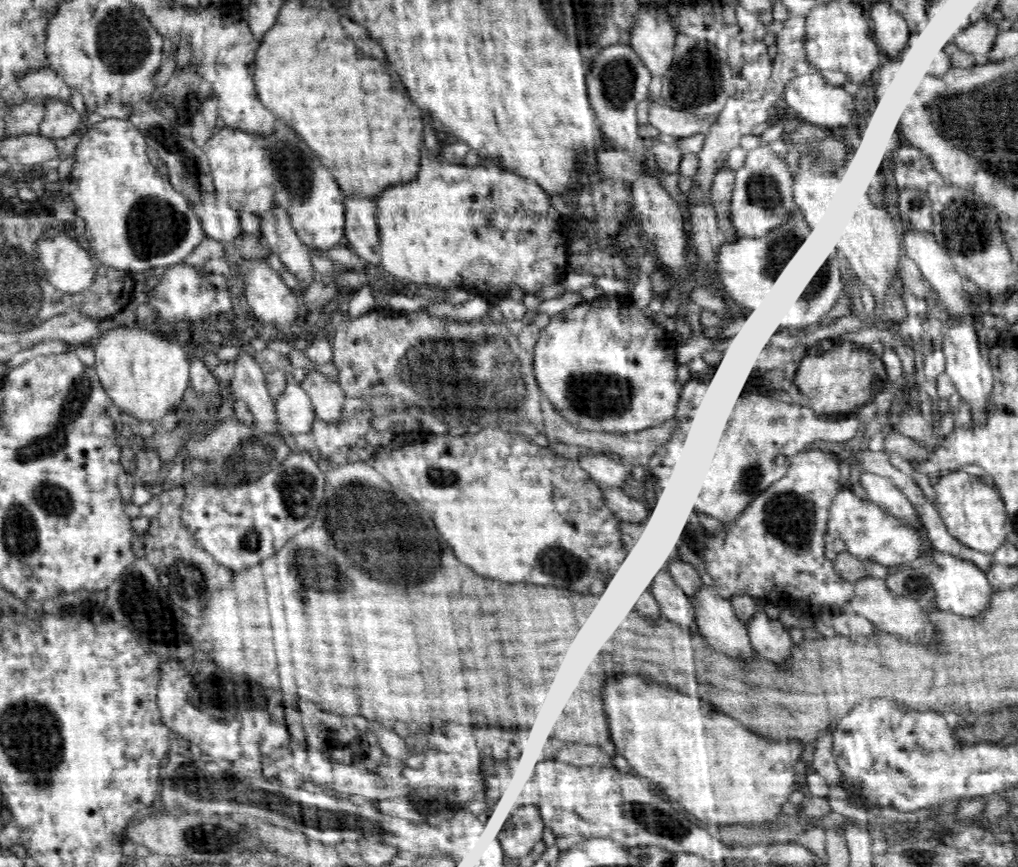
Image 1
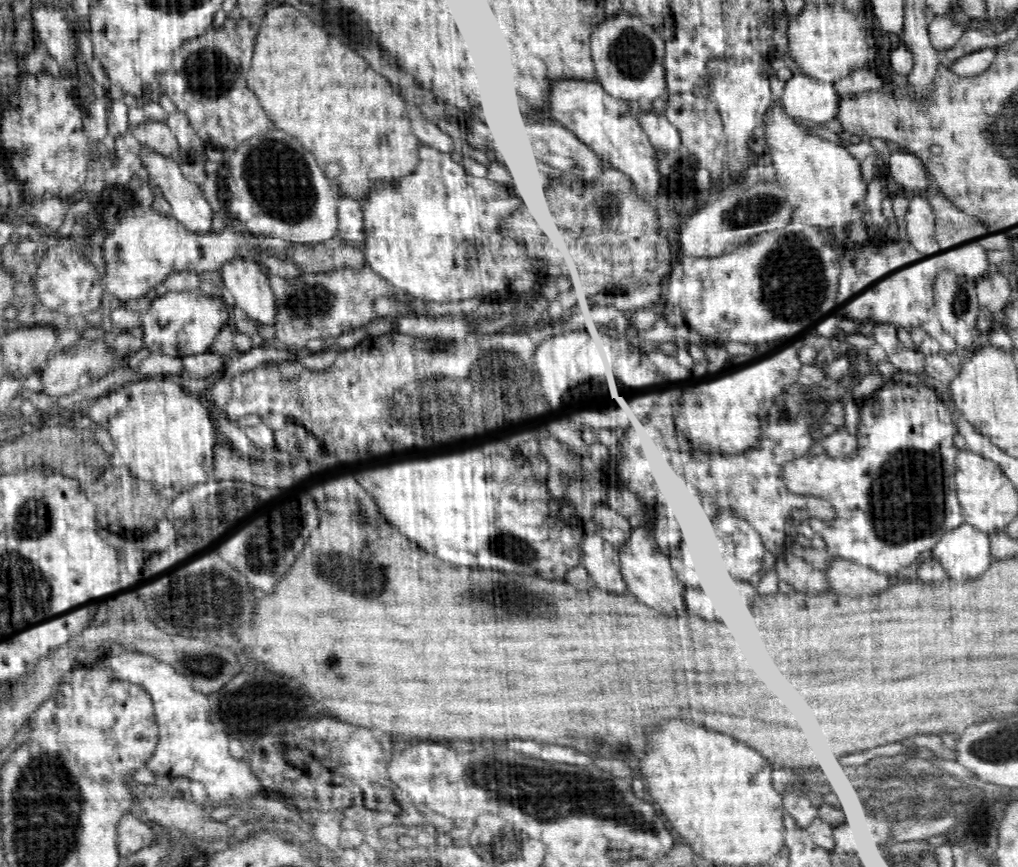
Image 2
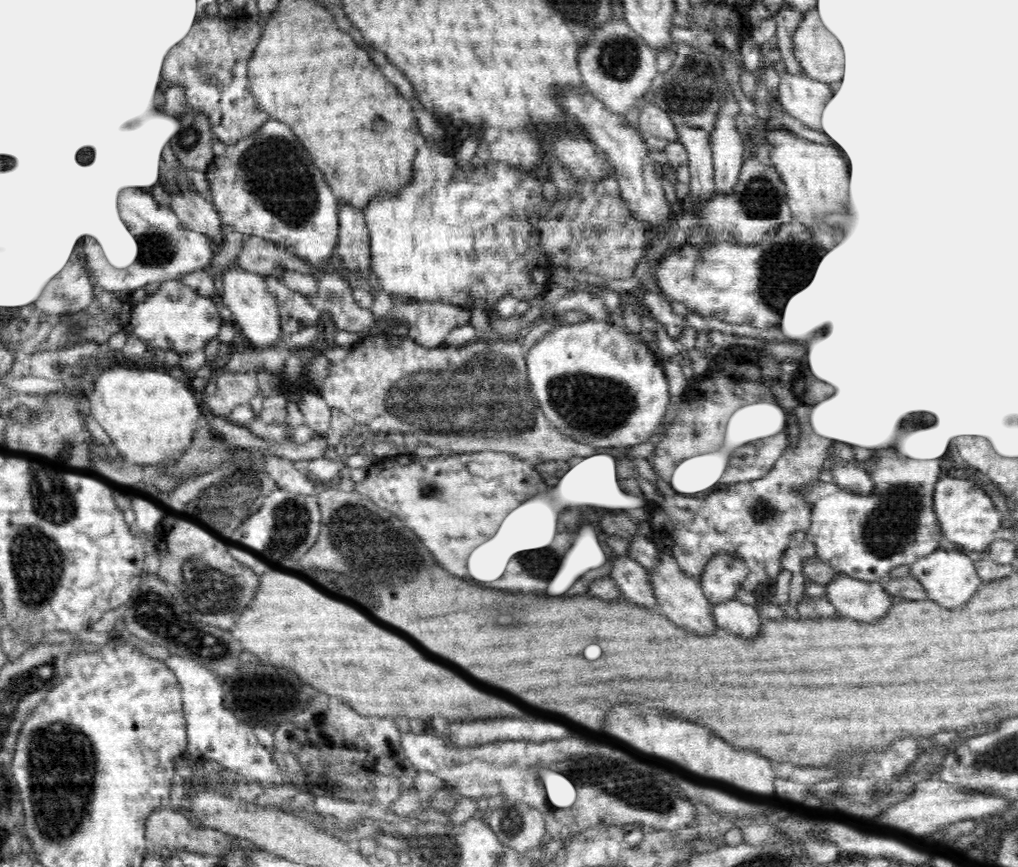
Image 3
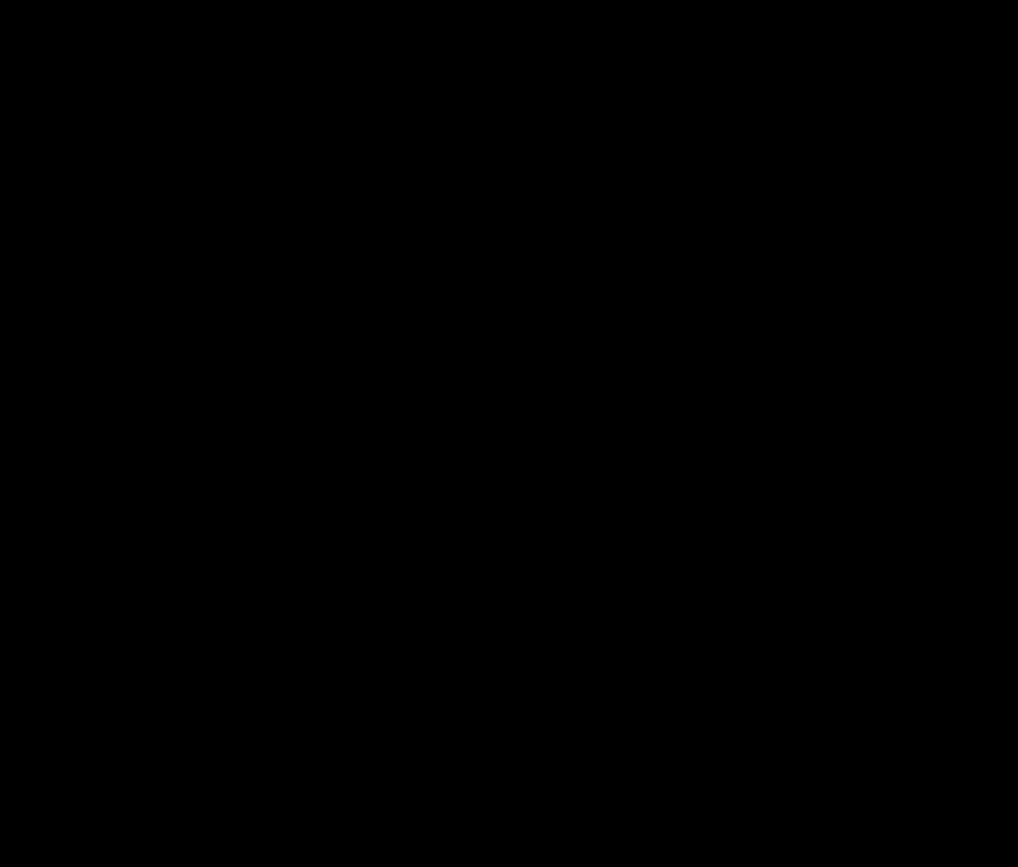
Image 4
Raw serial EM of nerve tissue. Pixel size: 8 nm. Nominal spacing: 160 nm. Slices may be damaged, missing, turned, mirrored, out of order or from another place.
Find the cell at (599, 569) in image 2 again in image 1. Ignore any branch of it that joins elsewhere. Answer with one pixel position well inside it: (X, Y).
(677, 607)

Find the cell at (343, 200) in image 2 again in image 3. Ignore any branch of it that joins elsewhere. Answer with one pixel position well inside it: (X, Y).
(354, 241)

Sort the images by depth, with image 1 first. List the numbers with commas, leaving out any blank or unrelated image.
1, 3, 2

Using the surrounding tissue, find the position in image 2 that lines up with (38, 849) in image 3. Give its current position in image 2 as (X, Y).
(19, 859)

